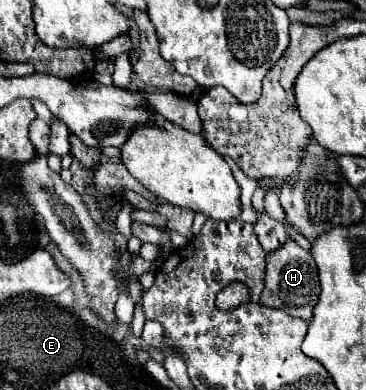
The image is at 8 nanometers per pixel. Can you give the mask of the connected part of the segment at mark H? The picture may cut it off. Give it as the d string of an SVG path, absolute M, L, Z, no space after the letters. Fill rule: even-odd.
M288 239L280 249L266 255L266 287L260 297L264 305L284 309L294 317L310 321L318 295L320 295L320 283L314 257L308 251L304 251L294 239Z

